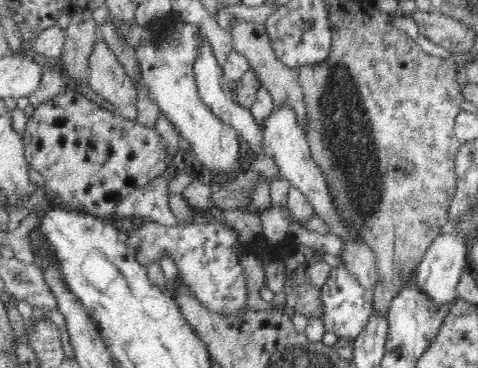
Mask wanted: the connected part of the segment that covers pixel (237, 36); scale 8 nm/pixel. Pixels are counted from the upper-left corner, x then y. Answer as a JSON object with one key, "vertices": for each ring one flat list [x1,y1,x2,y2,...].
{"vertices":[[236,20,233,23,232,29,230,29,230,34,232,36,232,48,237,52,243,53,243,56,248,58,250,67,255,70,258,78,260,78,260,82,269,91,274,106,291,105,291,109,295,111,299,123,304,128,306,125,304,124,306,122,306,104,304,103,304,96,298,83,298,70,288,68,275,56,271,46,271,39,269,39,269,35,265,31,265,25,252,21]]}

